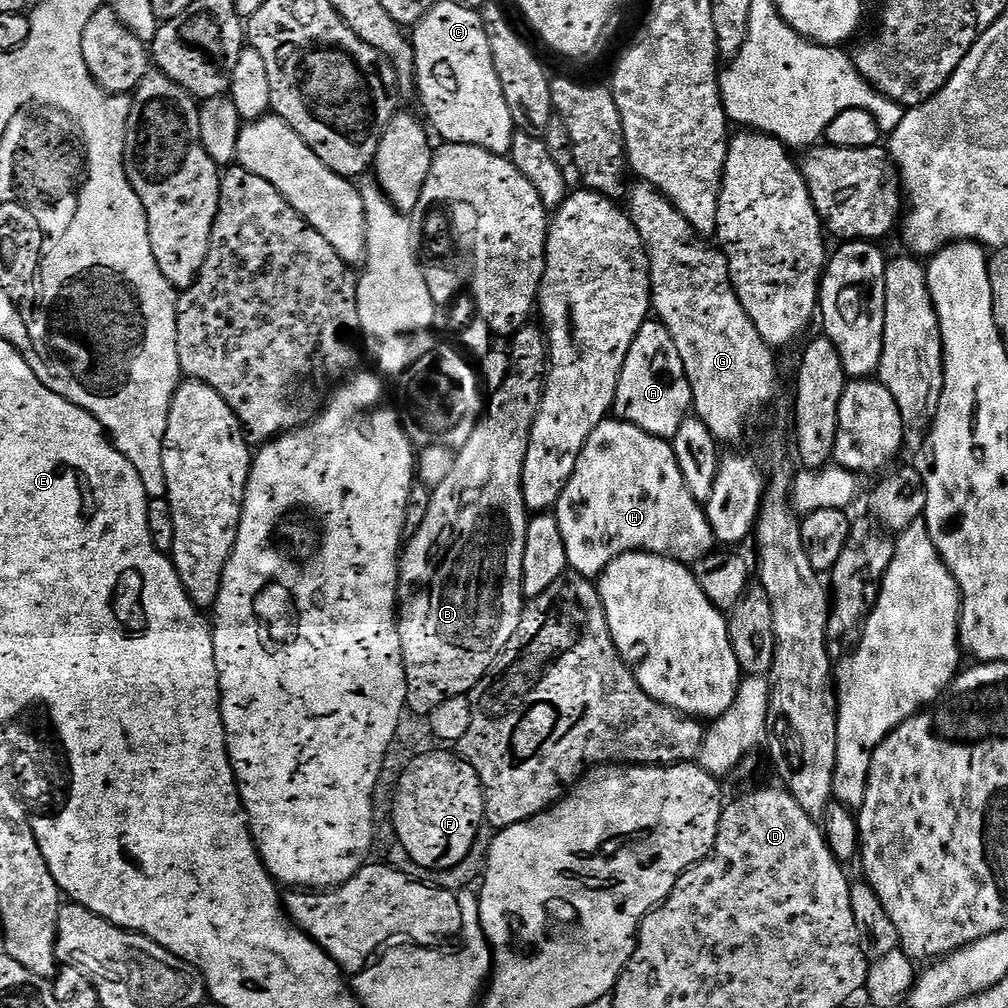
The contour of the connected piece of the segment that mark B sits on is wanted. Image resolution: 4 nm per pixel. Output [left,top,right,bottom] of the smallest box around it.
[398,326,550,714]

